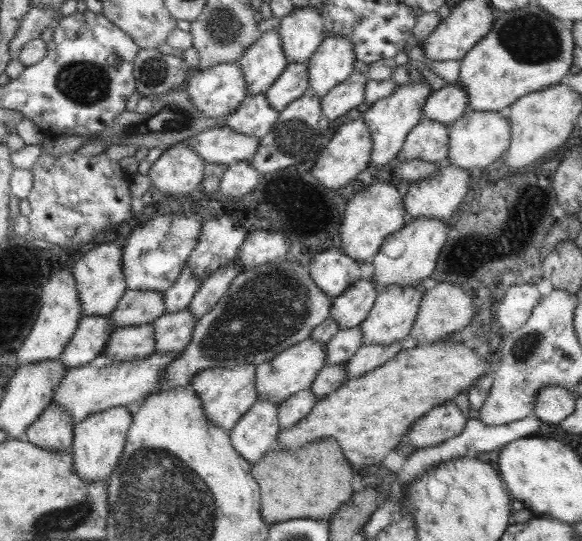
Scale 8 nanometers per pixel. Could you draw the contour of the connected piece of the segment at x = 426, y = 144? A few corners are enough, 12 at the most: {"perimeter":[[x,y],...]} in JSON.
{"perimeter":[[422,118],[396,159],[449,164],[447,128]]}

